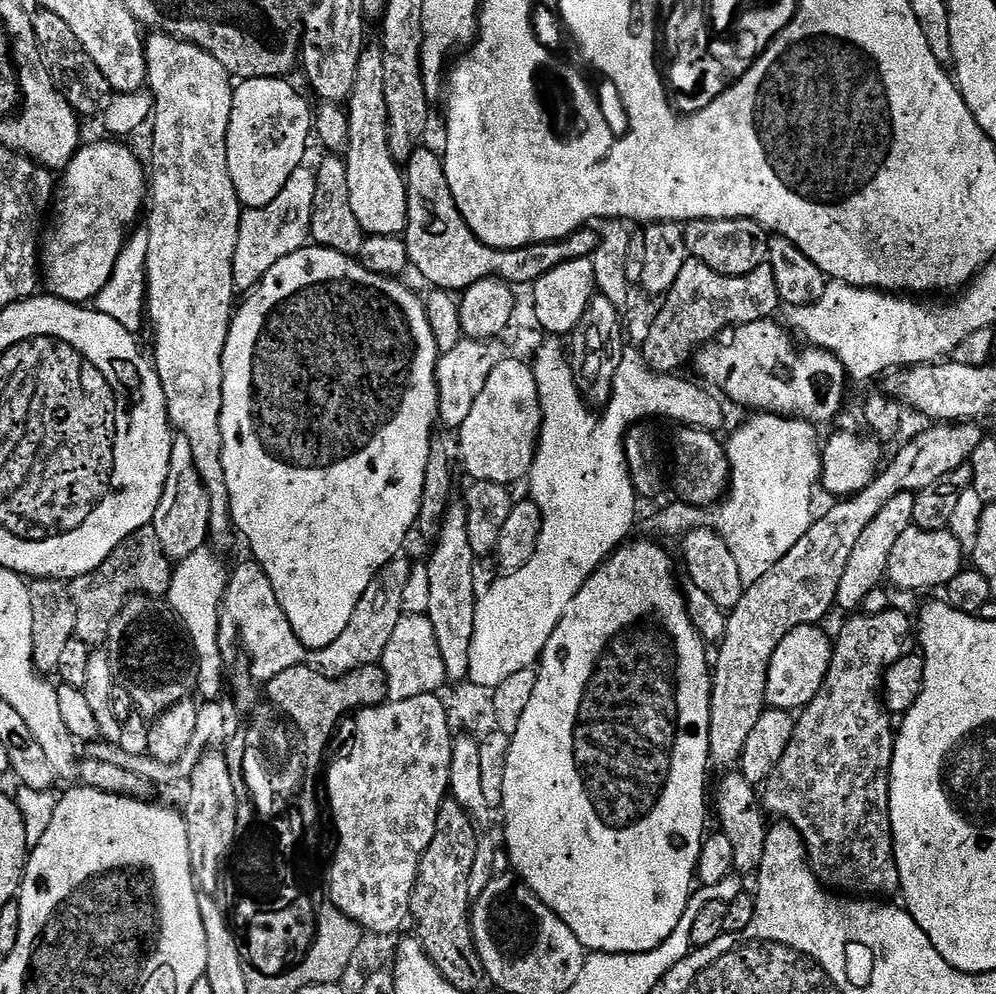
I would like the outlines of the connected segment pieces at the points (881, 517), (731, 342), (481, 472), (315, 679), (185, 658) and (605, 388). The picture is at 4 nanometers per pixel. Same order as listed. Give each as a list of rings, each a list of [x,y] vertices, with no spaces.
[[[903,492],[890,501],[885,508],[866,526],[862,532],[862,538],[858,538],[858,546],[854,546],[854,554],[850,554],[850,562],[846,562],[846,570],[842,570],[842,578],[839,582],[839,592],[836,595],[837,607],[846,609],[846,612],[857,611],[857,608],[880,584],[884,582],[888,574],[890,553],[898,538],[902,538],[904,531],[913,527],[914,506],[916,498],[913,493]]]
[[[769,318],[742,324],[731,335],[724,338],[729,338],[729,340],[721,339],[719,342],[703,345],[694,356],[696,372],[701,376],[699,379],[701,381],[709,380],[709,382],[704,382],[711,385],[713,389],[721,388],[734,403],[741,404],[744,408],[756,408],[752,410],[772,412],[775,416],[791,416],[798,420],[807,420],[817,426],[823,426],[827,420],[832,420],[839,414],[840,407],[844,404],[845,368],[836,355],[826,352],[822,348],[808,346],[805,347],[805,352],[799,352],[796,349],[797,341],[794,339],[793,333],[791,331],[788,333],[782,325],[775,324],[776,322],[775,319]]]
[[[506,358],[486,378],[486,386],[482,386],[482,394],[474,401],[466,422],[458,429],[460,436],[460,460],[469,472],[472,480],[489,480],[505,486],[512,486],[515,480],[523,481],[532,471],[532,463],[536,457],[536,443],[540,440],[540,424],[544,415],[540,409],[538,398],[538,382],[534,378],[531,367],[525,361]]]
[[[295,664],[290,666],[290,670],[282,670],[282,674],[267,681],[266,688],[269,702],[292,719],[291,727],[296,727],[303,740],[314,748],[329,742],[336,724],[349,711],[350,714],[353,710],[374,708],[389,699],[387,676],[376,664],[356,668],[340,677],[320,672],[308,664]]]
[[[162,622],[142,626],[136,634],[118,634],[120,664],[118,660],[118,680],[130,692],[135,715],[147,722],[155,721],[166,710],[178,702],[189,699],[192,691],[200,684],[198,657],[192,647],[187,632],[178,622]]]
[[[598,292],[588,303],[578,326],[570,334],[570,340],[570,363],[580,392],[591,407],[600,408],[607,405],[612,396],[614,375],[617,374],[626,351],[626,332],[621,311]]]

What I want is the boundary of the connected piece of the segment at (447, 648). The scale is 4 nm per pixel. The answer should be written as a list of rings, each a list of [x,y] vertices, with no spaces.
[[[449,503],[440,534],[434,541],[436,549],[426,560],[429,570],[429,603],[425,615],[430,620],[438,648],[445,666],[447,679],[455,684],[463,683],[469,672],[469,648],[474,634],[474,610],[477,598],[472,583],[474,564],[478,559],[470,550],[470,534],[466,530],[466,514],[463,503]]]

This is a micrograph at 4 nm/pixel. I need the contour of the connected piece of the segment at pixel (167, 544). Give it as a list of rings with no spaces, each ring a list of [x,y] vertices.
[[[177,435],[173,439],[170,466],[166,470],[166,486],[162,490],[162,498],[158,502],[158,510],[154,510],[150,526],[158,534],[158,542],[165,555],[173,562],[190,558],[194,550],[209,543],[210,500],[206,486],[202,486],[202,478],[198,478],[198,466],[194,466],[190,442],[186,442],[184,436]]]

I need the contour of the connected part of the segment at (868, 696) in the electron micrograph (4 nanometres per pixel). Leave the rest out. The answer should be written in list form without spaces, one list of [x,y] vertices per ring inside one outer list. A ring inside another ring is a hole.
[[[872,612],[869,616],[860,615],[849,615],[847,617],[849,620],[840,628],[840,637],[838,635],[835,637],[832,662],[830,670],[824,679],[824,684],[807,708],[799,713],[796,729],[790,738],[790,746],[786,746],[786,754],[782,758],[782,762],[778,762],[778,766],[772,772],[771,780],[767,781],[766,787],[763,789],[765,792],[762,792],[762,804],[771,815],[773,812],[776,818],[793,824],[799,830],[804,843],[808,845],[808,859],[812,865],[812,871],[820,877],[821,881],[829,889],[836,888],[832,890],[843,890],[848,894],[876,894],[872,892],[881,892],[884,895],[881,897],[892,898],[892,895],[897,895],[900,892],[900,874],[896,865],[896,846],[892,843],[892,819],[888,809],[890,782],[892,781],[892,759],[896,750],[897,733],[894,731],[894,724],[892,728],[893,717],[882,699],[882,689],[885,681],[884,675],[887,673],[888,668],[894,666],[904,656],[913,655],[914,620],[913,617],[911,620],[904,612]]]

